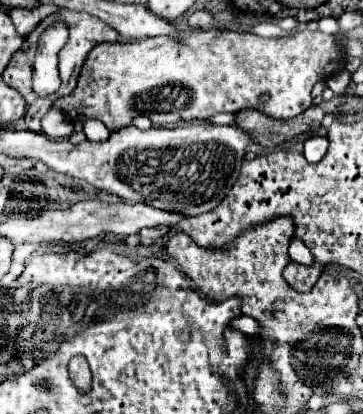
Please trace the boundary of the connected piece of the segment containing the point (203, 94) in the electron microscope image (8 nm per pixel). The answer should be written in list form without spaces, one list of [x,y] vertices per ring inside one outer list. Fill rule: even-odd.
[[[211,27],[211,29],[199,29],[199,31],[181,31],[179,37],[149,37],[149,39],[141,39],[141,41],[133,41],[133,43],[101,43],[97,47],[93,47],[89,51],[89,57],[85,59],[85,65],[81,69],[79,81],[75,91],[69,97],[59,97],[53,105],[57,109],[61,109],[69,119],[73,121],[87,121],[87,119],[99,119],[105,123],[107,129],[117,131],[125,125],[131,123],[133,117],[137,115],[147,115],[153,125],[163,125],[163,123],[177,123],[177,121],[193,121],[193,119],[207,119],[211,115],[217,113],[237,113],[241,109],[261,109],[261,113],[265,113],[267,117],[277,117],[277,119],[289,119],[289,117],[297,117],[299,113],[303,113],[305,109],[311,107],[311,89],[317,81],[331,77],[333,73],[341,71],[345,67],[345,57],[341,51],[341,45],[337,45],[337,39],[333,35],[321,33],[321,31],[301,31],[299,35],[291,35],[291,37],[279,37],[279,39],[263,39],[259,35],[255,35],[253,31],[245,31],[245,29],[225,29],[225,27]],[[261,95],[269,95],[267,101],[261,101]]]

